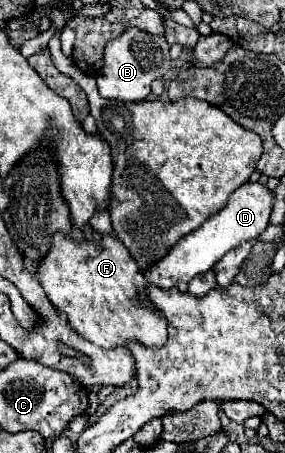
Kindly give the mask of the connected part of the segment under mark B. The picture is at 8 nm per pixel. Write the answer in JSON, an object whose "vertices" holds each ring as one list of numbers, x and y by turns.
{"vertices":[[127,27,119,37,105,45,105,65,97,77,99,95,105,99,143,101,151,93,151,83,171,69,169,43,163,35,151,35,137,27]]}

